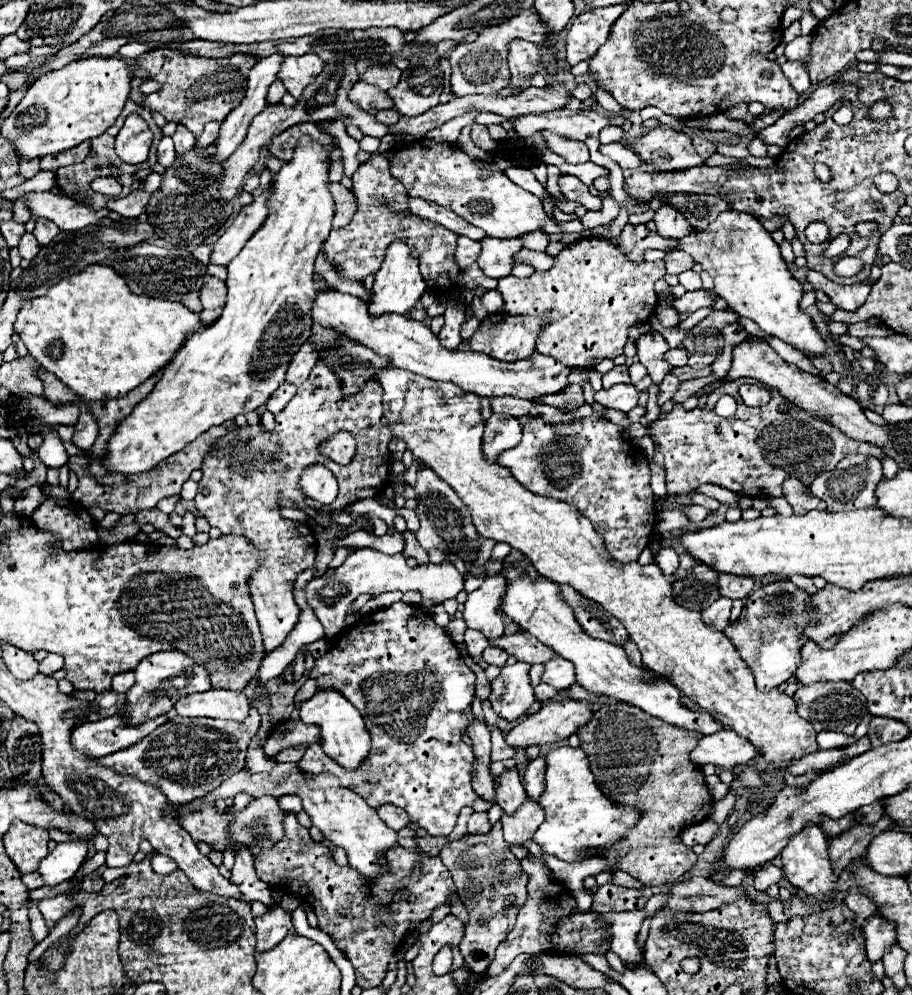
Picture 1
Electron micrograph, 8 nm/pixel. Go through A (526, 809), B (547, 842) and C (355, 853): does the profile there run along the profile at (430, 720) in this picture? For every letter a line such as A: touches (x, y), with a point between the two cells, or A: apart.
A: apart
B: apart
C: touches (340, 782)

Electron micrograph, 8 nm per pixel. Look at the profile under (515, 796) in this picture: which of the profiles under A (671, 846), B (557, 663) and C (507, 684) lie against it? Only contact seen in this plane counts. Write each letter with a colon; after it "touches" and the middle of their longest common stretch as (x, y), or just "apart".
A: apart
B: apart
C: apart

